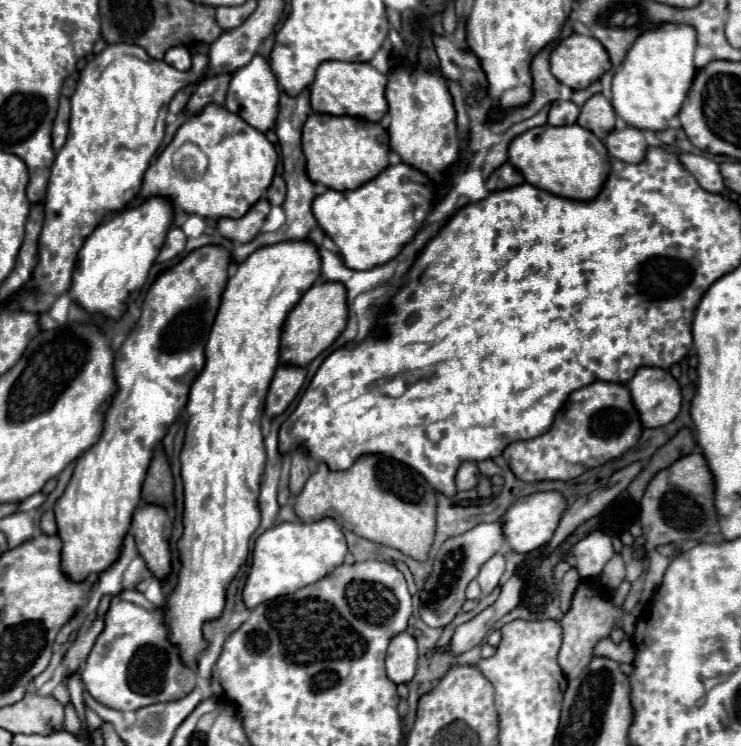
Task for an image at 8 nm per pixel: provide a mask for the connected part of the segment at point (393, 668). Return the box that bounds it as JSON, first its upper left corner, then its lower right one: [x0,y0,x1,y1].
[387,633,417,683]

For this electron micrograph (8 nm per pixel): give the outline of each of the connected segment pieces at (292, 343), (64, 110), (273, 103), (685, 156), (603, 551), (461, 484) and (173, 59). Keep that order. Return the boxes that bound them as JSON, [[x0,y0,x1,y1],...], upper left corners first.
[[279,283,347,367],[53,97,71,151],[225,55,279,133],[677,153,725,193],[571,529,613,579],[455,461,479,491],[165,45,191,71]]

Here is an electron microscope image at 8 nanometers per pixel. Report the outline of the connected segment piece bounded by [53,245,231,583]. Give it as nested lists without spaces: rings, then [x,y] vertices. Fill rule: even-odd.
[[[207,245],[191,251],[175,267],[161,273],[147,291],[147,297],[143,301],[143,313],[135,329],[127,335],[125,343],[115,353],[113,369],[115,369],[117,391],[113,395],[111,407],[105,413],[103,433],[99,441],[77,459],[73,477],[65,493],[57,499],[53,507],[57,521],[57,535],[63,541],[61,571],[71,581],[81,583],[93,573],[103,573],[119,559],[123,539],[131,527],[133,511],[141,503],[141,485],[153,455],[153,447],[157,445],[157,441],[165,437],[169,425],[177,419],[179,411],[185,407],[189,397],[189,387],[205,365],[203,349],[215,313],[219,309],[221,293],[227,283],[229,263],[231,263],[229,251],[225,247]]]

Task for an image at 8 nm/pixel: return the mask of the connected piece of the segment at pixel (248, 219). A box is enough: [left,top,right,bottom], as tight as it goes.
[219,197,271,243]

